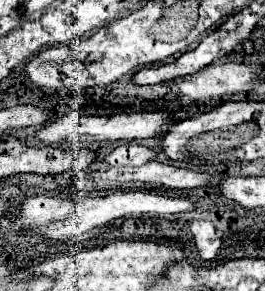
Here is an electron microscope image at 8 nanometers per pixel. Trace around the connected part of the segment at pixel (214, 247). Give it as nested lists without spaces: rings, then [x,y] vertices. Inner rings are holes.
[[[192,221],[190,231],[194,235],[196,247],[200,251],[202,259],[214,259],[220,249],[220,237],[216,233],[216,227],[210,221]]]

